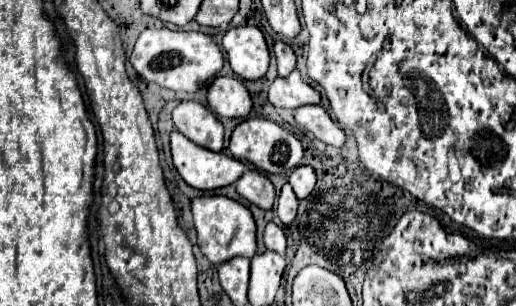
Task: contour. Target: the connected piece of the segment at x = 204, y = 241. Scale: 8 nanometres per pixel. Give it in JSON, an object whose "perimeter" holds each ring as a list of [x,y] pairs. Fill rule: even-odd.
{"perimeter":[[[208,195],[192,199],[192,215],[198,231],[200,251],[214,263],[220,265],[232,257],[252,257],[256,249],[256,223],[252,213],[238,201],[222,195]]]}

